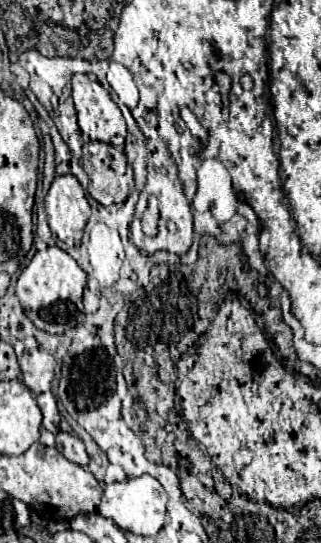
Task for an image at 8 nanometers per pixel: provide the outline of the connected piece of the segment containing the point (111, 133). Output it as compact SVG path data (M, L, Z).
M74 74L72 98L84 136L112 146L124 144L128 134L124 116L100 82L92 82L86 74Z

